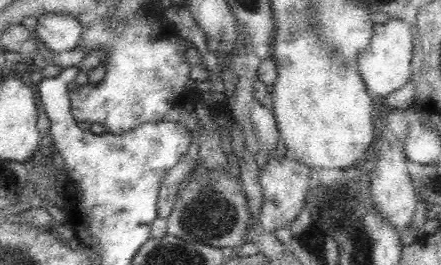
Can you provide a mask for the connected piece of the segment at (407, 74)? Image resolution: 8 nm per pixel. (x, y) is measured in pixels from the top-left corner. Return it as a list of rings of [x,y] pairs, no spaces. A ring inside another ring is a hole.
[[[391,18],[389,22],[377,24],[373,28],[373,36],[369,42],[369,48],[357,60],[356,66],[359,68],[359,74],[367,85],[369,94],[387,96],[399,90],[407,84],[413,76],[413,32],[415,26],[409,25],[409,22]]]

